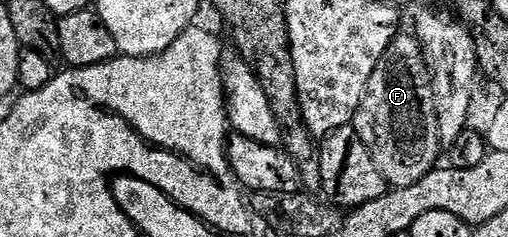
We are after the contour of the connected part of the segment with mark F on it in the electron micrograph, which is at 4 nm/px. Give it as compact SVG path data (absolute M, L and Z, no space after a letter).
M408 33L397 34L396 39L388 48L386 53L382 53L382 61L378 61L378 65L374 69L374 73L370 77L368 82L368 88L364 94L364 99L360 103L359 109L356 111L356 118L354 120L354 126L356 132L362 137L362 141L368 146L368 152L372 154L372 160L374 165L382 173L382 177L388 183L389 188L395 189L398 187L409 187L414 185L418 181L422 181L422 177L426 177L437 166L436 158L441 158L442 148L440 145L440 138L438 137L438 117L436 116L436 110L434 109L434 101L432 100L432 76L428 69L428 64L420 48L420 42L417 41L415 34Z

